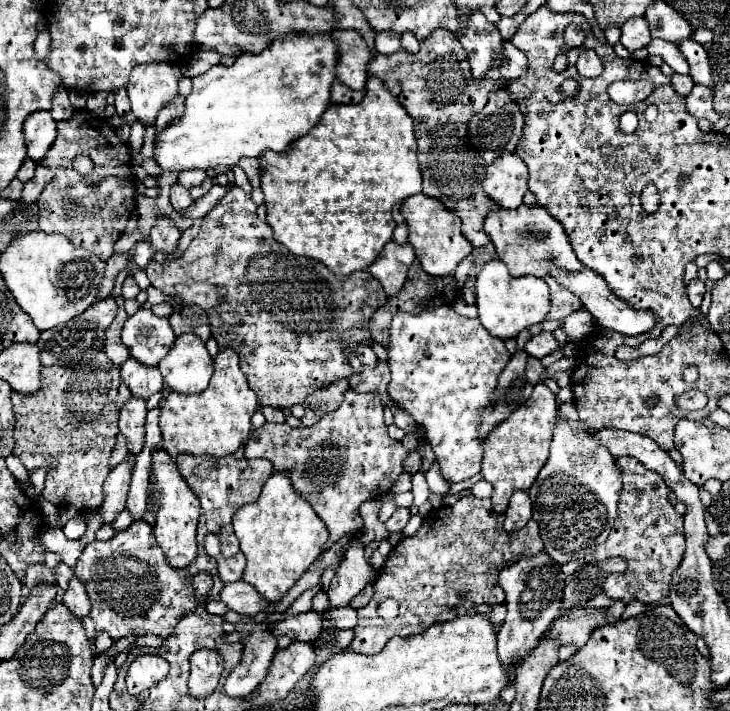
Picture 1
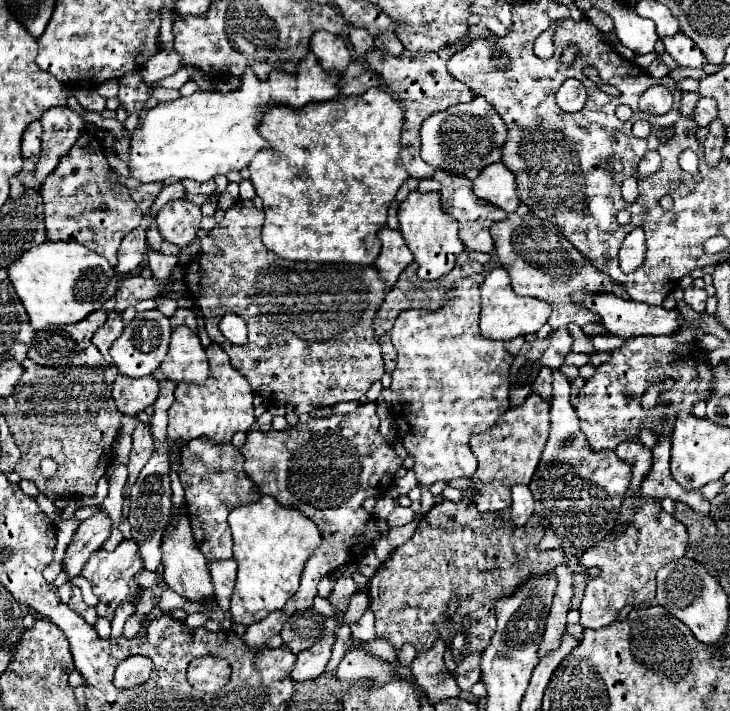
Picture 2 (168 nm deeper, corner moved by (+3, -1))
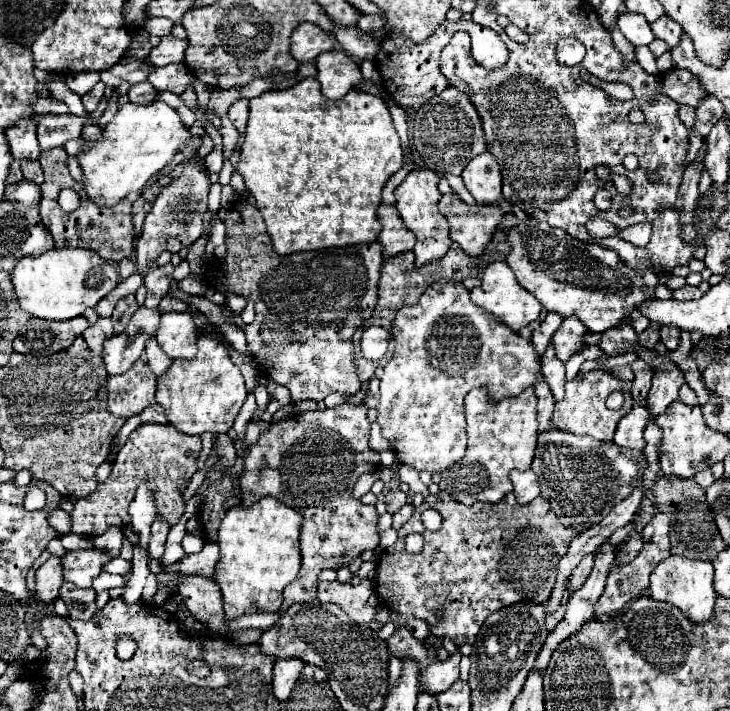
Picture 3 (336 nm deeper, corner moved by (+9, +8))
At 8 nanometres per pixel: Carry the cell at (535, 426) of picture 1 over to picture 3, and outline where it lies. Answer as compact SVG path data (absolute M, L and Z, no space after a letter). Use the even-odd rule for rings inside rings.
M534 387L524 389L518 397L502 399L498 403L486 401L484 389L472 389L464 399L464 415L468 423L468 449L460 463L456 463L448 475L442 471L440 489L450 493L452 499L472 505L476 501L498 503L506 493L512 491L508 479L512 469L530 469L536 449L536 395Z

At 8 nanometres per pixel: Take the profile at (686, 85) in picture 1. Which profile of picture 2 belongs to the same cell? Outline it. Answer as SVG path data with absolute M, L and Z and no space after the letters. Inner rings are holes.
M684 92L682 94L682 100L680 100L680 114L684 114L684 116L688 116L688 118L692 118L692 112L694 112L694 108L696 108L696 100L700 100L700 96L698 94L690 94L690 92Z

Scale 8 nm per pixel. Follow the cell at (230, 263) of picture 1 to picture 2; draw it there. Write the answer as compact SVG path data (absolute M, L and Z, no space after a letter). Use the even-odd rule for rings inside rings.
M238 200L224 212L222 224L210 230L212 238L216 240L218 254L200 254L196 260L198 264L192 264L186 272L186 284L194 304L204 312L210 340L228 352L236 370L246 376L252 390L266 402L290 404L296 414L304 414L320 406L334 406L344 400L358 402L384 374L380 344L374 338L374 316L392 286L378 276L376 266L284 260L262 244L262 224L264 212L258 210L250 200ZM226 310L232 310L246 322L248 342L244 346L230 344L218 330Z

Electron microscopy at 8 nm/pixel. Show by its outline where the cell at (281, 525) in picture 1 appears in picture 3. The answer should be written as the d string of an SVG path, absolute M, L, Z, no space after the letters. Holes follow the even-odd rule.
M264 497L250 507L236 505L226 511L218 531L220 563L216 571L226 619L260 611L274 613L280 609L282 591L300 569L300 525L302 515L272 497Z

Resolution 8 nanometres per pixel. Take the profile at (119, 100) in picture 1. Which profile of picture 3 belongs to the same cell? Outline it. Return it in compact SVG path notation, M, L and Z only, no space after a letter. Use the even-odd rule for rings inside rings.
M142 81L142 83L134 83L130 89L128 89L128 97L132 103L152 103L156 97L156 89L148 83L148 81Z

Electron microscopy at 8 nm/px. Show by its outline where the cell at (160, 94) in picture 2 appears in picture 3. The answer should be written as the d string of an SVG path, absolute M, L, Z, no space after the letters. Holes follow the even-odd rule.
M174 63L166 67L152 67L148 81L158 91L170 91L180 95L194 81L194 73L184 63Z

